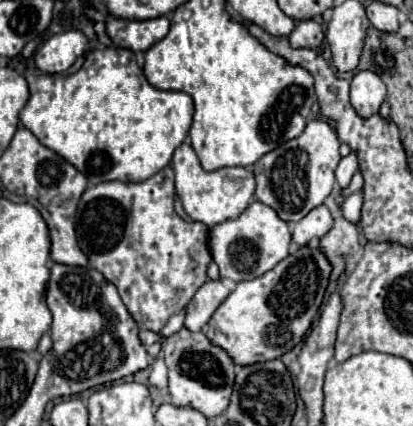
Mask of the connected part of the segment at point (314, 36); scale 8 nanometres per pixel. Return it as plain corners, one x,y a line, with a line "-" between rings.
307,19
307,21
297,21
295,29
289,35
289,43
293,47
319,47
323,43
323,27
315,21
315,19

